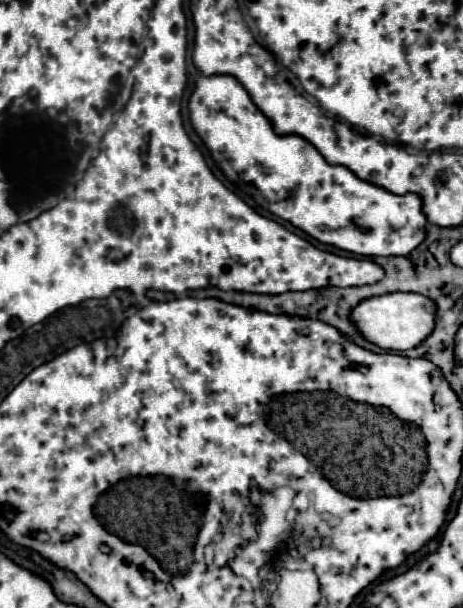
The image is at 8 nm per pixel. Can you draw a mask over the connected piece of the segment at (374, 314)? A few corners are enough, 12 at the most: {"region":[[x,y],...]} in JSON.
{"region":[[414,292],[362,300],[350,320],[384,350],[416,348],[436,306]]}

